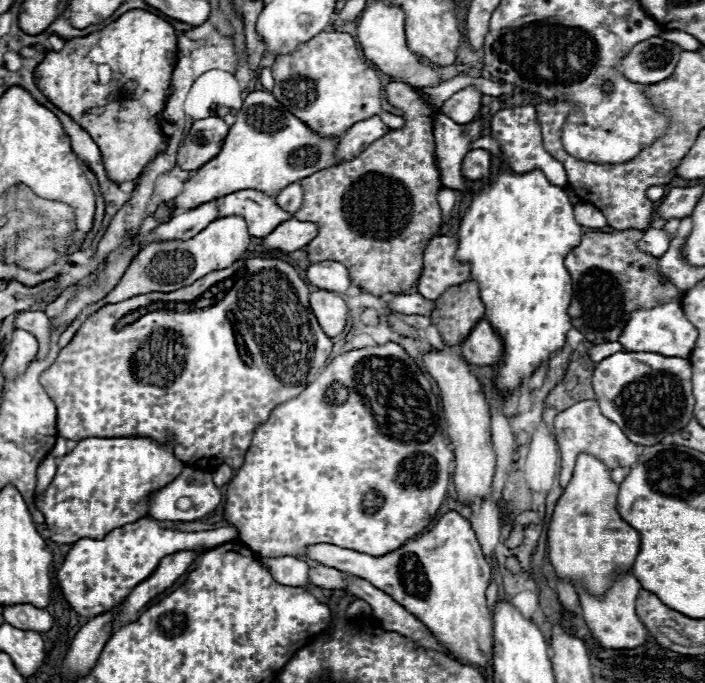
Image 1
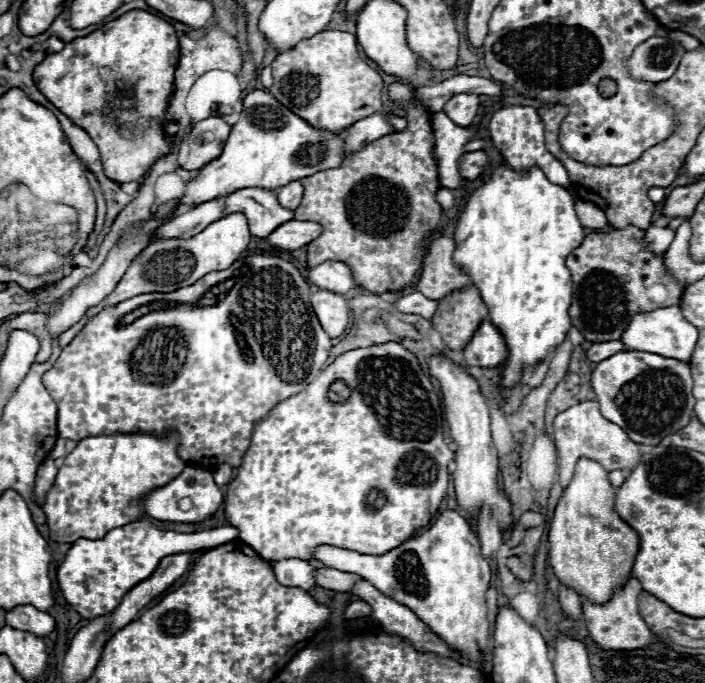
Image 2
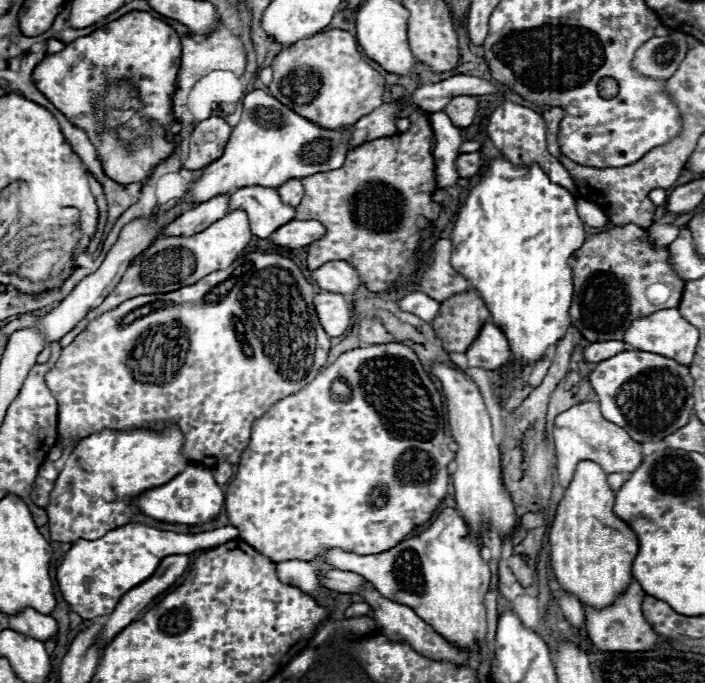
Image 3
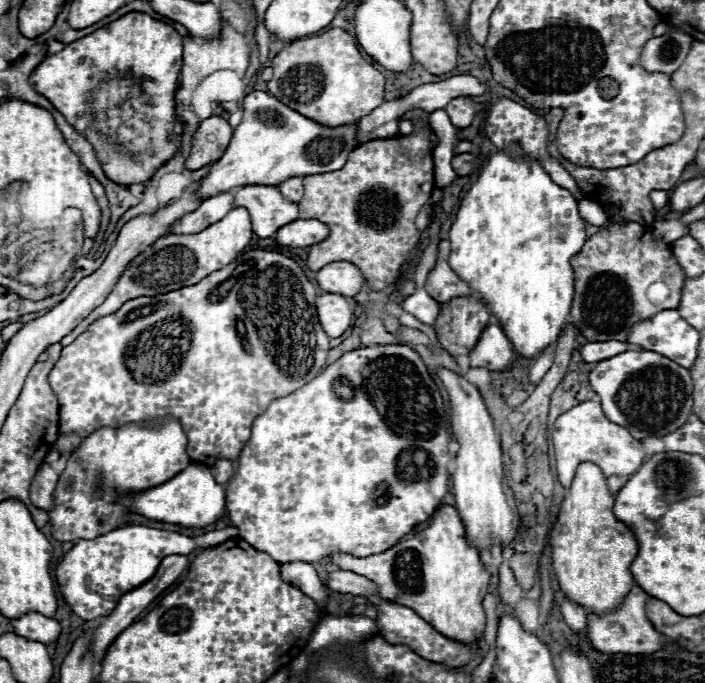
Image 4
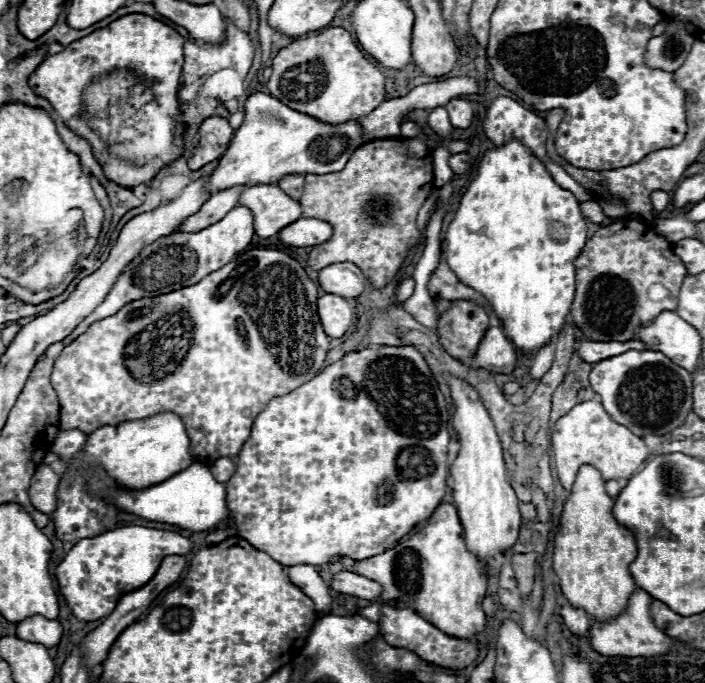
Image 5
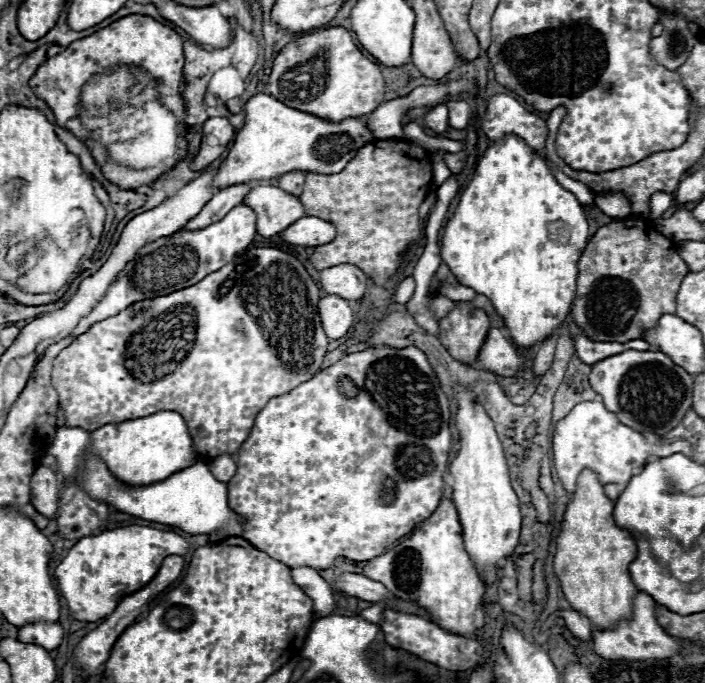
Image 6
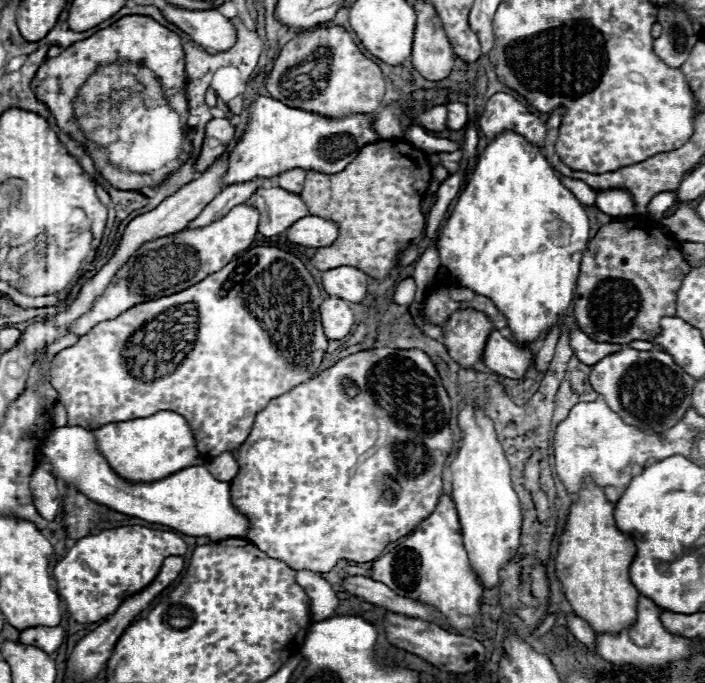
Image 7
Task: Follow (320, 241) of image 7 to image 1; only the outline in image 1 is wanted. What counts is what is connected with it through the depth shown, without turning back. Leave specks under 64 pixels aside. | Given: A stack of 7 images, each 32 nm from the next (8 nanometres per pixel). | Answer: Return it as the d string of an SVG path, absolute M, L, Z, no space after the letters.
M290 218L276 226L266 238L262 238L262 244L266 250L284 250L294 252L308 244L318 234L316 224L312 222L300 222L296 218Z

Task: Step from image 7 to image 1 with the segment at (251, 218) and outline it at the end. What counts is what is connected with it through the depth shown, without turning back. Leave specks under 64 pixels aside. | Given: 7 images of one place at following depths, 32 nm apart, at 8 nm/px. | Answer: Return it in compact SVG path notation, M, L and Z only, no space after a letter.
M226 216L226 218L218 218L218 220L210 222L202 232L198 232L190 240L168 240L168 242L156 242L156 244L150 244L150 246L142 248L138 252L138 256L132 260L132 264L128 266L128 270L122 276L122 280L116 284L116 288L108 296L104 296L104 300L98 300L96 304L88 304L88 308L84 308L84 312L80 312L80 316L60 336L58 346L64 348L74 338L74 334L84 324L84 320L92 312L100 310L102 306L116 304L120 300L128 300L128 298L140 296L140 294L180 290L184 286L196 282L198 278L206 276L208 272L232 266L246 252L248 244L250 244L250 234L246 230L244 218L240 218L240 216Z

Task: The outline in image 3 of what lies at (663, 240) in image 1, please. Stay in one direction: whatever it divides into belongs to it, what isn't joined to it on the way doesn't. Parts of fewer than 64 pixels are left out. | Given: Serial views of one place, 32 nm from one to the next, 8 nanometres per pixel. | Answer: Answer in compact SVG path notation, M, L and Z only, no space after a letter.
M652 224L648 228L648 240L652 240L654 248L668 248L676 236L678 226L672 224Z

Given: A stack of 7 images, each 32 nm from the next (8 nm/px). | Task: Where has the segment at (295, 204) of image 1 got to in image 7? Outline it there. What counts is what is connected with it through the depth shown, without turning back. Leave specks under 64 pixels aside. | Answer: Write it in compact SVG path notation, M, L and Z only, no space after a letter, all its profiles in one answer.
M302 168L288 170L288 172L278 176L278 186L288 190L288 192L300 194L302 192L302 184L304 184L304 176L306 176L306 170L302 170Z

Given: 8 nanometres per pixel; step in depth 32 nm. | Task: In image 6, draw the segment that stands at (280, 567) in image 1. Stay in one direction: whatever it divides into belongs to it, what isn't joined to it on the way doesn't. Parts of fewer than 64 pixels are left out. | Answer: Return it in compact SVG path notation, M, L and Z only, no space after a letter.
M308 566L292 568L292 580L296 580L296 584L312 598L316 618L324 618L332 612L334 608L332 586L314 568Z

